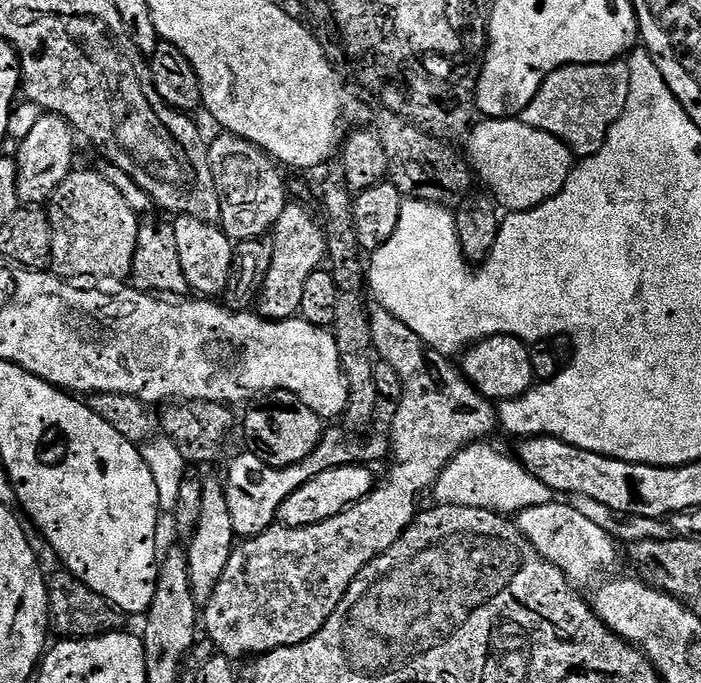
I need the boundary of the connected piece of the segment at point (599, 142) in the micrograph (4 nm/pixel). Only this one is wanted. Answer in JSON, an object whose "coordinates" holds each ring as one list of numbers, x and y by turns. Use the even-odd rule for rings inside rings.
{"coordinates":[[627,59,605,64,568,64,554,70,542,82,522,118,534,130,546,130,571,150,573,157,583,158,602,150,608,132,618,122,630,94,630,70]]}

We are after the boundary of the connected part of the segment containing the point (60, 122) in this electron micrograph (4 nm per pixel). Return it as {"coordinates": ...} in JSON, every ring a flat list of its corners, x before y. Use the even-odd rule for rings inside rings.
{"coordinates":[[42,114,38,122,26,134,24,140,19,141,20,148,14,153,16,161,16,186,18,198,24,206,44,206,52,199,58,186,74,171,72,164,72,136,74,129,67,120,60,116]]}

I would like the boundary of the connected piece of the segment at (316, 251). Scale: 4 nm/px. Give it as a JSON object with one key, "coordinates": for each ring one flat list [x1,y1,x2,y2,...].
{"coordinates":[[289,202,272,225,271,236,272,257,269,260,267,257,258,285,258,312,266,320,291,320,300,311,303,284,325,263,328,247,324,241,324,230,302,205]]}

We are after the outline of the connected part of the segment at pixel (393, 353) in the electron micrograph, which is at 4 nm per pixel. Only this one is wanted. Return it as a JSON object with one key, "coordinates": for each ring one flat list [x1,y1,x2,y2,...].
{"coordinates":[[372,306,367,309,368,322,370,326,370,338,372,339,372,351,377,357,380,356,386,363,392,367,392,372,396,375,396,380,400,383,400,401,396,404,396,413,392,416,392,436,390,435,390,461,392,460,393,468,384,476,384,481,377,483,373,487,372,493,366,498,362,498,357,504,352,504,346,510,342,510,342,514,334,514,334,518,326,518,326,522,318,522,314,526,302,526,301,528,285,528,283,526,273,526,268,528,262,534,257,536,249,536,241,539,235,545,230,554,230,562,226,562,226,570,222,570,222,578,218,578,218,586,214,586,214,594,210,594,207,604,202,608,202,628,208,631,208,636,212,639,212,644,217,653,229,658,237,658,236,656,252,656,272,652,275,648,285,648,286,646,294,646,306,642,314,634,318,634,318,630,322,630,322,626,326,626,326,622,330,618,330,614,334,614,334,610,338,610,338,602,342,602,342,598,346,594,346,590,350,590,350,586,354,582,354,578,358,578,360,571,371,562,374,558,378,558,386,550,390,550,390,546,394,546,394,542,398,542,400,535,407,530,413,520,418,515,418,507,416,508,416,499,426,493,433,487,436,480,442,474,443,470,451,462,454,457,459,454,465,447,474,443,483,441,488,438,492,431,498,428,498,408,493,401,488,400,482,393,477,392,467,379,462,375,459,367,452,368,452,364,445,353,439,352,436,348,431,348,428,344,422,342,422,338,418,338,418,334,414,334,414,330,410,330,410,326,406,326,406,322,402,322,398,318,394,318,394,314,390,314,390,310,379,306]]}

